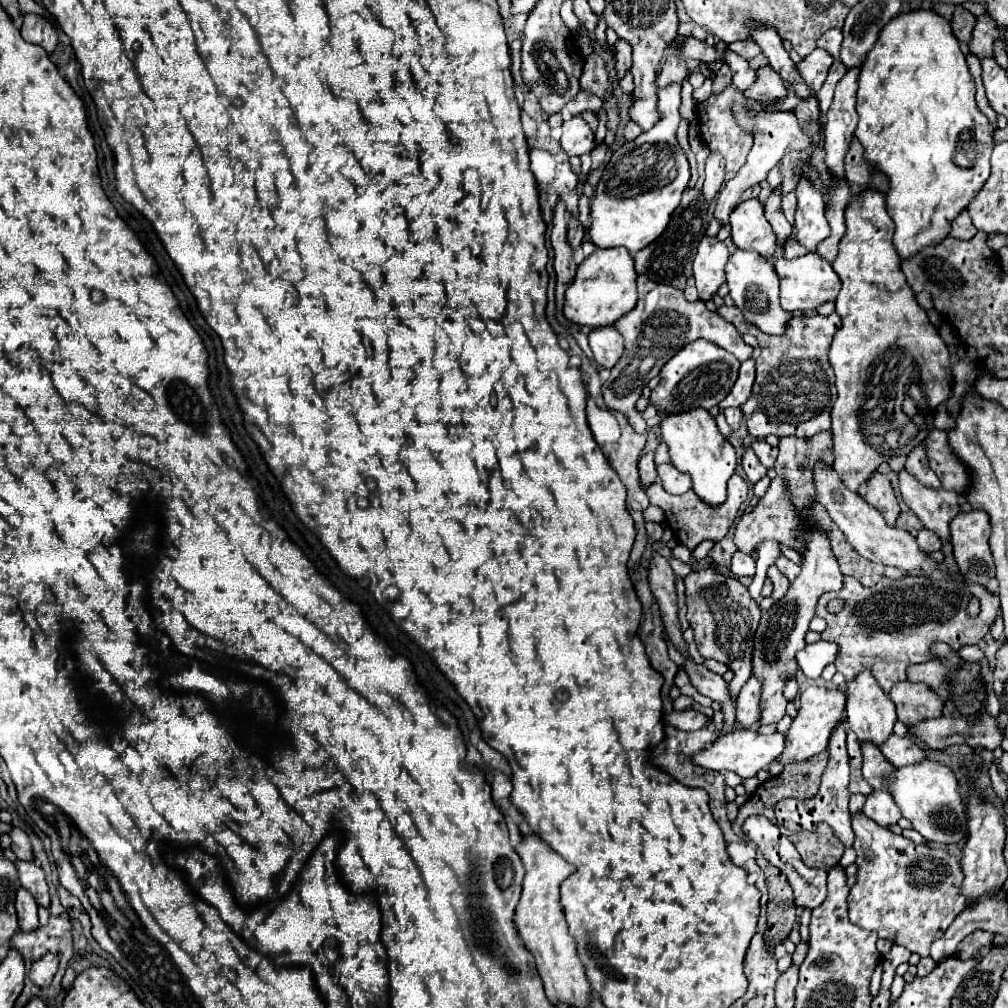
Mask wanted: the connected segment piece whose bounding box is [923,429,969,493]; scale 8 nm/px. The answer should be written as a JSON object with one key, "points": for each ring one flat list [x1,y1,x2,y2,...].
{"points":[[933,429,927,439,923,441,929,467,937,473,937,477,943,483,943,489,951,489,957,493,963,493,969,485,969,475,963,463,951,453,947,445,947,433,941,429]]}

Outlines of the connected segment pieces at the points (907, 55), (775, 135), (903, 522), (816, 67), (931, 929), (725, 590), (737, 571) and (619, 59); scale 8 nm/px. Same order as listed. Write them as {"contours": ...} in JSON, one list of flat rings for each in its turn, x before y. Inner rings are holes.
{"contours":[[[917,9,917,11,903,11,897,17,893,17,881,31,877,37,875,47,867,53,861,71,859,71,859,89,857,89,857,113,859,113,859,123,855,129,857,139,861,141,861,145,865,147,865,159,871,161,875,165,875,169,883,171,889,177,889,193,887,193,887,211,891,215,891,219,895,221,895,247,899,251,901,257,909,257,915,251,919,251,923,245,935,245,939,243,947,233,949,233,949,221,953,217,957,217,967,203,973,199,973,195,983,187,985,179,989,177,989,157,993,151,993,127,989,125,987,117,977,109,975,99,975,83,967,63,965,63,965,55,961,53,959,41,953,35,951,23,949,19,945,19,943,15,935,13,933,9]],[[733,105,733,111,739,119,739,125,745,129,745,131,751,131,753,129,753,135,755,135,755,143,753,143,753,149,749,151,747,155,747,163,725,183,725,187,721,189,719,197,717,197,717,207,715,207,715,217,723,223,723,225,729,225,729,213,735,209,735,205,739,203,739,195,761,183,767,173,787,155,787,153,793,153,793,151,803,151,807,147,815,147,817,143,821,145,823,143,823,121,813,121,813,123,807,123,807,125,799,125,799,119,793,111,787,111,787,113,759,113,755,119,749,119,747,117,747,107,745,105]],[[907,511,907,513,901,513,901,515,899,515,897,527,909,531,909,529,921,529,923,525,921,525,921,521,919,521,919,517,917,517,915,513,909,513,909,511]],[[815,49,809,57,797,63,797,71,801,71,801,79,805,81,805,85,817,93,821,89,821,83,825,81,831,63,833,57,829,53,825,53,823,49]],[[863,811,851,815,851,825,855,831,853,849,857,851,857,883,849,893,849,919,861,929,875,931,881,939,889,939,897,945,907,947,911,953,919,953,921,957,929,955,929,945,937,941,943,931,953,923,953,919,967,907,969,899,961,893,963,873,955,855,947,853,943,847,937,847,937,855,931,847,915,845,911,839,893,833,889,827,881,827,873,823],[921,859,931,859,931,869,921,869]],[[699,569,685,577,687,587,687,619,695,631,695,641,699,645,699,653,703,659,717,659,731,667,731,699,737,701,737,695,745,681,751,677,751,649,753,649,753,635,761,617,759,605,751,599,747,587,739,583,735,577,725,577,715,573,713,569]],[[735,551,733,553,733,559,731,559,731,571,733,575,737,577,743,577,743,575,755,575,755,559,751,555,745,555,741,551]],[[619,39,619,43,615,45,615,69,617,69,617,79,623,79,625,73,631,71,633,59,631,59,631,47,627,41]]]}

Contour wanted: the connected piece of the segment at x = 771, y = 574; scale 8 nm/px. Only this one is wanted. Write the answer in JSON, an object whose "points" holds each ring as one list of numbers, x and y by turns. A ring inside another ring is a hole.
{"points":[[775,565,769,567,767,577,773,581,773,593,771,593,771,599,773,599,773,601,783,599,783,597,785,597,785,591,789,589,789,579,787,579]]}

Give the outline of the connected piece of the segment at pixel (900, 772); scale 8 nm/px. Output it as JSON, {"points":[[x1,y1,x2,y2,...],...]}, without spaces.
{"points":[[925,759,923,763,901,767,893,775,891,793,903,817,907,817,913,823,913,829,917,829,927,841,951,845,951,843,959,843,961,839,965,839,967,835,963,827,963,821,967,821,965,805,959,793,957,779,947,765,941,765,935,759]]}

